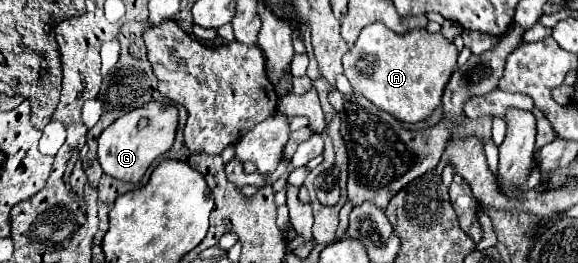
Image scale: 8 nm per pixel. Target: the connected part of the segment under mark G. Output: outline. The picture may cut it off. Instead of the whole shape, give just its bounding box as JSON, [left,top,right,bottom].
[97,103,177,183]

